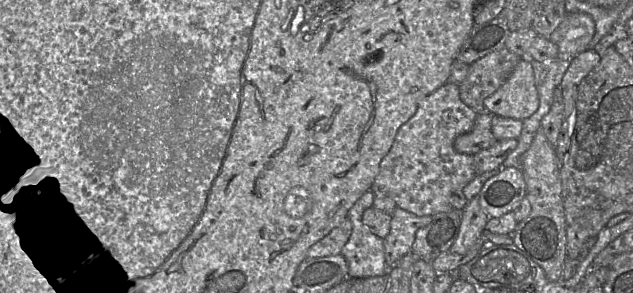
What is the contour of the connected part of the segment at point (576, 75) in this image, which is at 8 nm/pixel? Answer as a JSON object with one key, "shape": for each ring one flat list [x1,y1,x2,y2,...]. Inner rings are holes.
{"shape":[[588,49,571,59,570,65,561,81,565,120,562,134,559,136,555,150,561,158,569,150,577,115,577,91,581,80,600,62,600,54,594,49]]}

